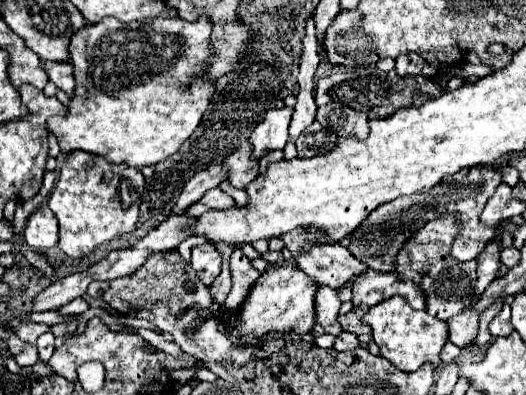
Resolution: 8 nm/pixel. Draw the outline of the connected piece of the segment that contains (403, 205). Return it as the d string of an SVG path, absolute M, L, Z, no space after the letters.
M473 168L461 182L441 182L441 186L433 186L433 190L427 190L425 194L417 194L417 198L397 198L397 202L389 202L385 206L379 206L365 222L353 232L349 252L361 260L371 262L373 270L379 272L391 272L393 270L393 258L397 250L401 248L401 242L421 226L421 222L427 222L433 214L443 214L445 210L457 210L459 218L463 222L461 234L453 242L453 258L459 258L461 262L473 260L495 236L495 230L483 228L479 222L479 214L485 206L485 202L491 198L493 190L501 184L501 174L495 168Z

